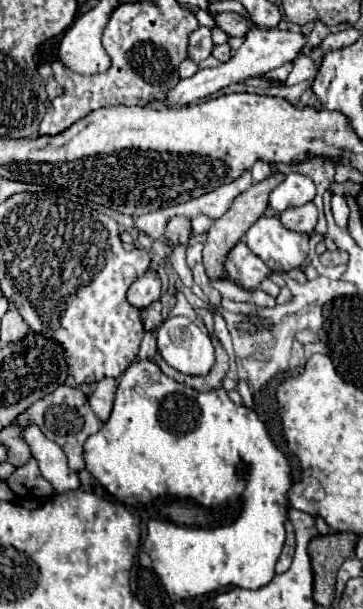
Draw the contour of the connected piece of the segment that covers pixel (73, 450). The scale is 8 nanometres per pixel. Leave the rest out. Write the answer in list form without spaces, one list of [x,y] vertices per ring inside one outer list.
[[[60,386],[56,388],[56,392],[40,398],[36,404],[32,404],[32,408],[28,408],[26,412],[22,412],[16,418],[16,424],[26,428],[26,426],[38,426],[42,430],[42,434],[60,444],[60,448],[64,450],[66,458],[68,458],[68,466],[74,472],[80,472],[84,468],[84,460],[82,460],[82,444],[86,442],[86,438],[92,432],[98,432],[102,428],[100,418],[92,412],[86,394],[80,388],[72,388],[72,386]]]

